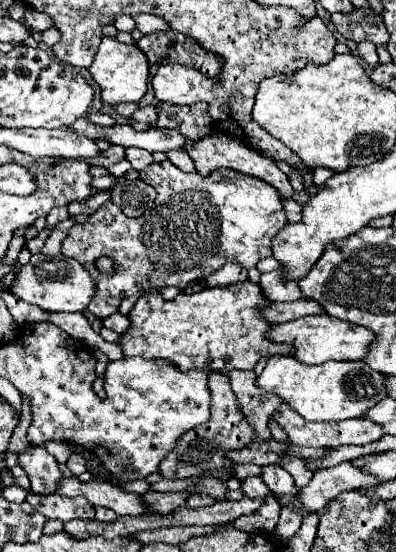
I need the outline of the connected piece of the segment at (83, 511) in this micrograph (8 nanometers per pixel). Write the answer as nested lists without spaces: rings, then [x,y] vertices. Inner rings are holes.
[[[29,494],[27,502],[35,506],[45,518],[57,518],[61,522],[69,522],[73,518],[93,518],[95,508],[83,500],[83,496],[67,498],[59,494],[49,494],[49,496],[39,496],[39,494]]]

